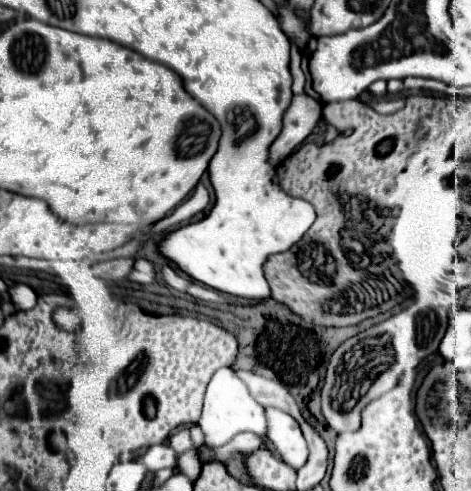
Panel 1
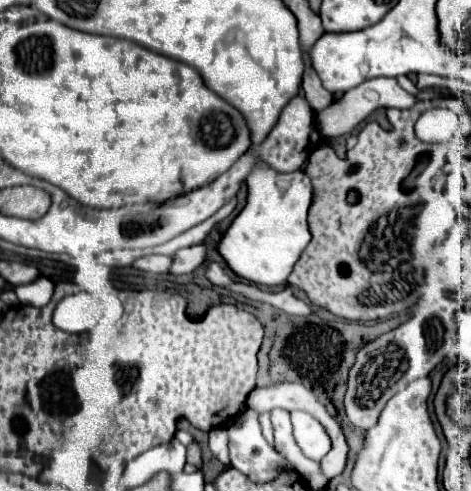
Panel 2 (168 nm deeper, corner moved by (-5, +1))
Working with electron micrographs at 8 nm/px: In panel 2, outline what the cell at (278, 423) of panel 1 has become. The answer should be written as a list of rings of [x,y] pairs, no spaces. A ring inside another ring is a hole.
[[[293,411],[291,421],[293,421],[293,435],[301,451],[309,459],[321,461],[331,449],[331,439],[323,429],[323,425],[315,417],[303,411]]]

